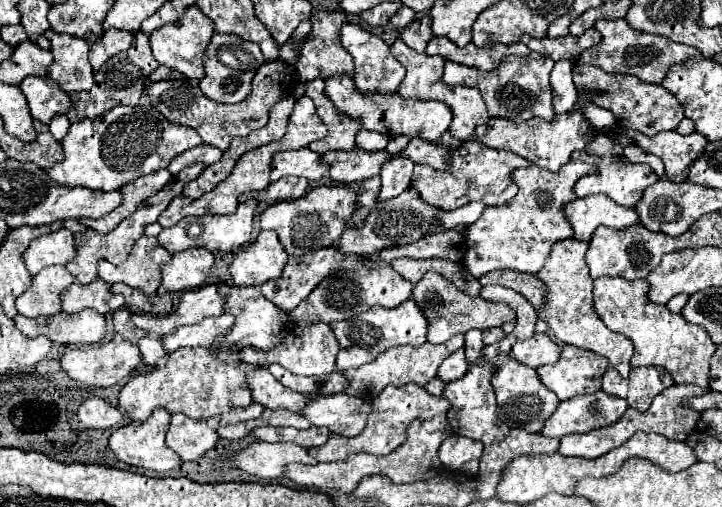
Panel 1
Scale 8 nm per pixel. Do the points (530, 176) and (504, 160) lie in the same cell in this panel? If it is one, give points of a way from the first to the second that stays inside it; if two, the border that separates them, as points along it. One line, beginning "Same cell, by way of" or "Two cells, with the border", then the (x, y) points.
Two cells, with the border (486, 206), (503, 206), (515, 197), (518, 187), (513, 183), (511, 173), (519, 167), (528, 167), (532, 164)

